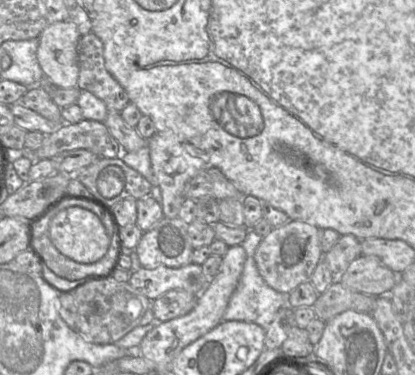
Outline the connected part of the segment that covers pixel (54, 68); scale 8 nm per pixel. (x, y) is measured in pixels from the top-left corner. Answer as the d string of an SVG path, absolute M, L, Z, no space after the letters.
M68 20L48 23L38 37L38 63L45 79L58 88L77 87L80 37L76 24Z

